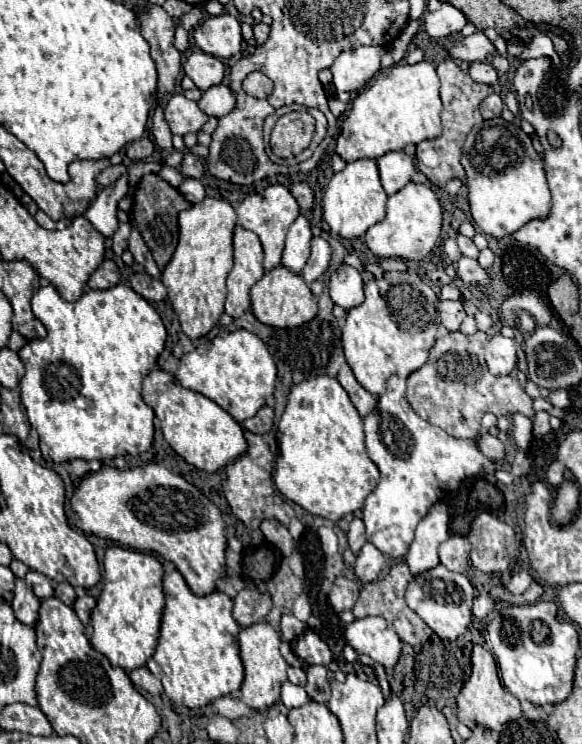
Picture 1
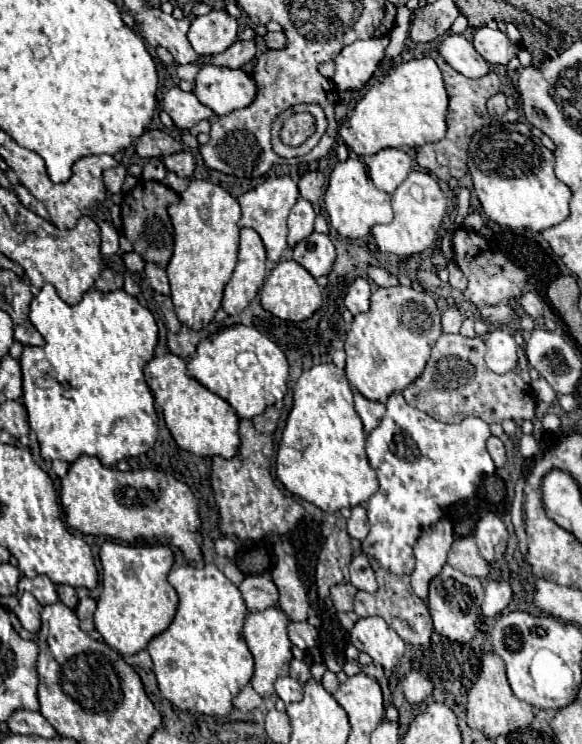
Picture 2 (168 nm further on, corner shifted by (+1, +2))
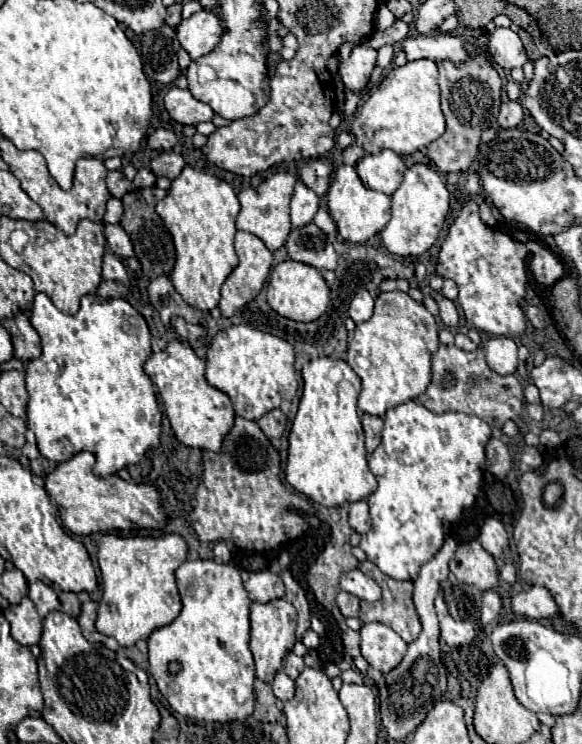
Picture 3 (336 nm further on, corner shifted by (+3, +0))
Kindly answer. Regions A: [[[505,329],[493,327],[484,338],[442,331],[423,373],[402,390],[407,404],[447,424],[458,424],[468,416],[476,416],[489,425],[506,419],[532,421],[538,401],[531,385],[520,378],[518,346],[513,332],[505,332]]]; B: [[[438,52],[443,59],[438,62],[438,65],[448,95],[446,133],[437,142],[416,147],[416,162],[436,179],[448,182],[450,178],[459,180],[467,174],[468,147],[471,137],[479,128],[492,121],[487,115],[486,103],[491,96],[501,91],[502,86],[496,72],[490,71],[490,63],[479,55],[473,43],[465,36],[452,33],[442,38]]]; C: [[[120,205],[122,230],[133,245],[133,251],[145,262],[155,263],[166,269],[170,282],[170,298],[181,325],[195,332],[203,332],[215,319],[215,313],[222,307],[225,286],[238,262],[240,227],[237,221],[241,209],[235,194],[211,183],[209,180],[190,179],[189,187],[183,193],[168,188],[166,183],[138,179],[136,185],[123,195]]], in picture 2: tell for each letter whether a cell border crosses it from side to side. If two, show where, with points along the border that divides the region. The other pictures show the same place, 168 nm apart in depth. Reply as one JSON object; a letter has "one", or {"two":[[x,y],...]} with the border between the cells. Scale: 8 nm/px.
{"A":{"two":[[483,338],[485,344],[484,362],[492,371],[505,372],[516,370]]},"B":{"two":[[443,60],[460,73],[474,79],[483,77],[490,71]]},"C":{"two":[[180,195],[180,199],[167,209],[173,227],[173,246],[166,268]]}}

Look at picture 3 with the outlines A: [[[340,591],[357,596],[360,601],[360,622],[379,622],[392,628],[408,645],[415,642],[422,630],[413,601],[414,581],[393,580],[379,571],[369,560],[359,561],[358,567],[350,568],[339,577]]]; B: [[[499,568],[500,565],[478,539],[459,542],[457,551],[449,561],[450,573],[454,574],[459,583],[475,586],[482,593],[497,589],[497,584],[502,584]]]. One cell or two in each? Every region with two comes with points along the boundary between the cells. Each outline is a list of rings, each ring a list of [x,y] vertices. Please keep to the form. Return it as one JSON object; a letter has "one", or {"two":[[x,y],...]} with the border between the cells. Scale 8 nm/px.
{"A":{"two":[[358,566],[381,589],[380,596],[374,601],[360,601]]},"B":"one"}

